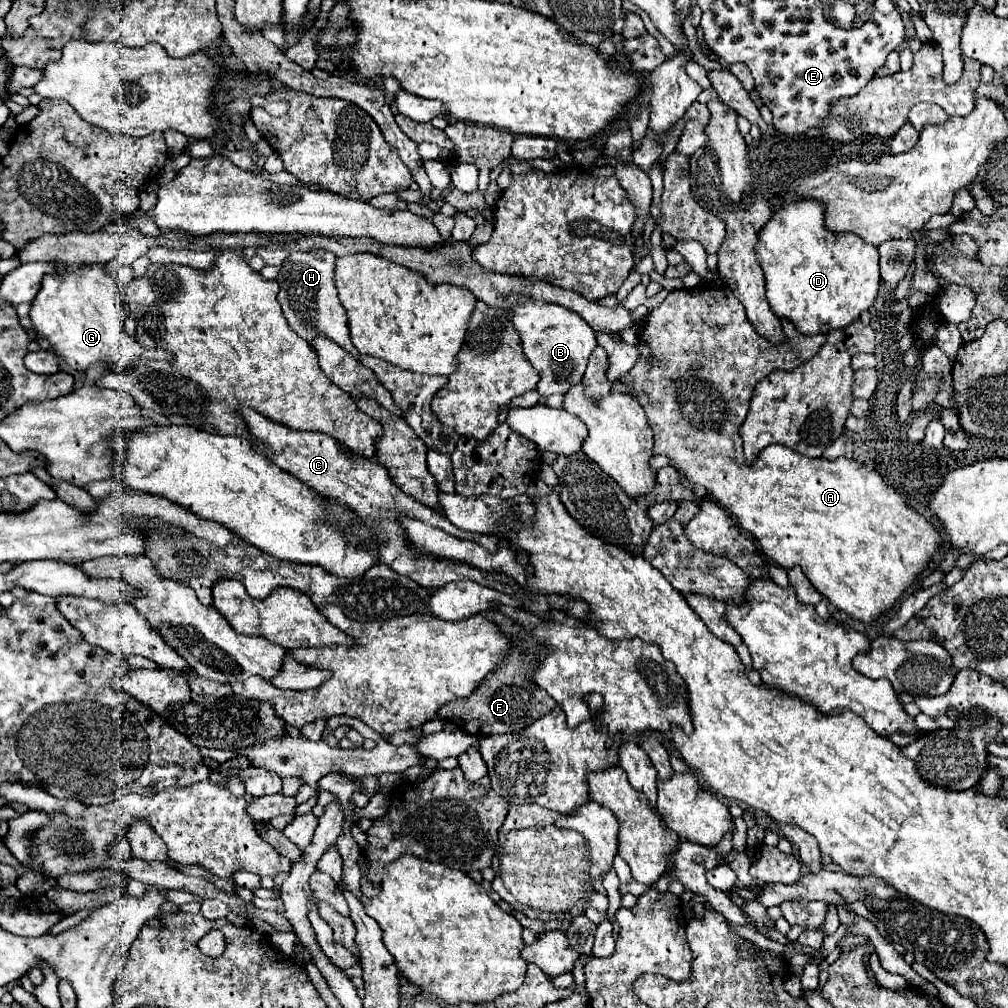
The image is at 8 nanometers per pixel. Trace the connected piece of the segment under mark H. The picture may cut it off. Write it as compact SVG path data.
M295 251L291 253L277 275L279 283L279 303L283 307L285 319L301 335L305 341L309 341L321 331L321 335L333 339L337 345L347 349L353 357L359 357L359 351L353 347L349 339L349 329L347 329L347 315L345 309L337 297L335 281L333 281L333 269L335 269L335 255L329 251Z

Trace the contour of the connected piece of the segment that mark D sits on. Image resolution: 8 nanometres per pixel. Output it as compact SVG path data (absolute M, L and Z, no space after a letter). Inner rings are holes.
M799 199L783 205L759 231L755 245L773 313L793 321L803 335L827 333L853 323L877 299L881 281L877 247L857 235L829 231L823 217L821 201Z

